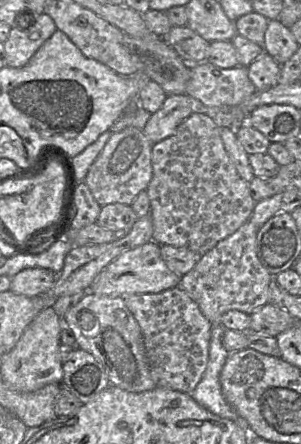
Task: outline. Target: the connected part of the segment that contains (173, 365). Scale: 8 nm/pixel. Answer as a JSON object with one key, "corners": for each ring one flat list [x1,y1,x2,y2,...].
{"corners":[[179,286,160,293,124,294,121,297,141,328,150,374,156,385,191,393,206,370,214,324]]}

